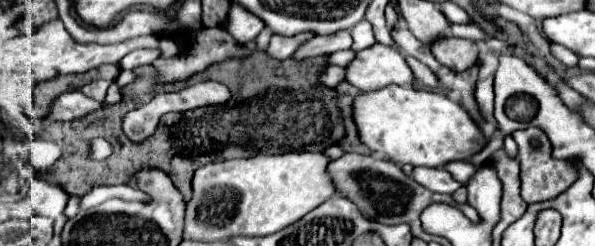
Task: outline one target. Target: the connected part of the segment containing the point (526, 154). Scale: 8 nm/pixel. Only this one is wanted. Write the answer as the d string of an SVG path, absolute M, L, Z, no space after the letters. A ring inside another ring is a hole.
M529 127L529 129L523 129L523 131L515 131L513 133L513 139L517 141L519 145L519 163L521 163L521 195L527 203L541 203L541 201L549 201L549 199L555 199L557 195L561 195L565 189L569 189L575 179L577 179L577 169L569 163L569 161L561 161L561 159L555 159L551 157L551 143L547 139L547 135L541 131L541 129L535 129L535 127ZM531 141L539 141L539 147L535 149L531 145Z

